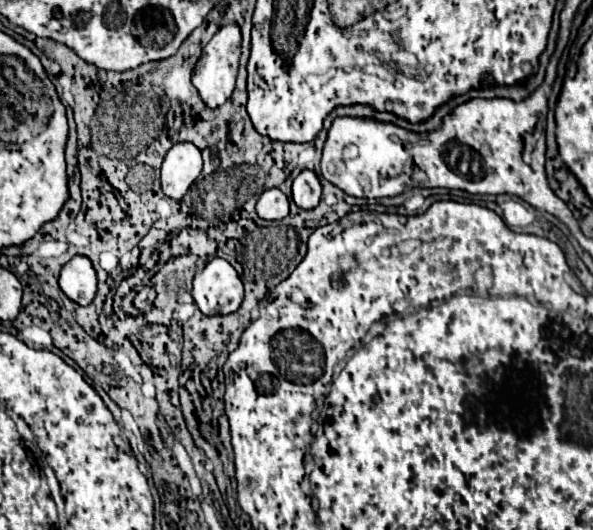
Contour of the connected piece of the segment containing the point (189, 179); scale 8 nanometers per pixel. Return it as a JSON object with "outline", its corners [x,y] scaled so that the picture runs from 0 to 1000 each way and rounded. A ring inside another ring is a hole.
{"outline":[[[324,268],[293,272],[273,306],[273,362],[304,377],[341,325],[341,291]]]}

